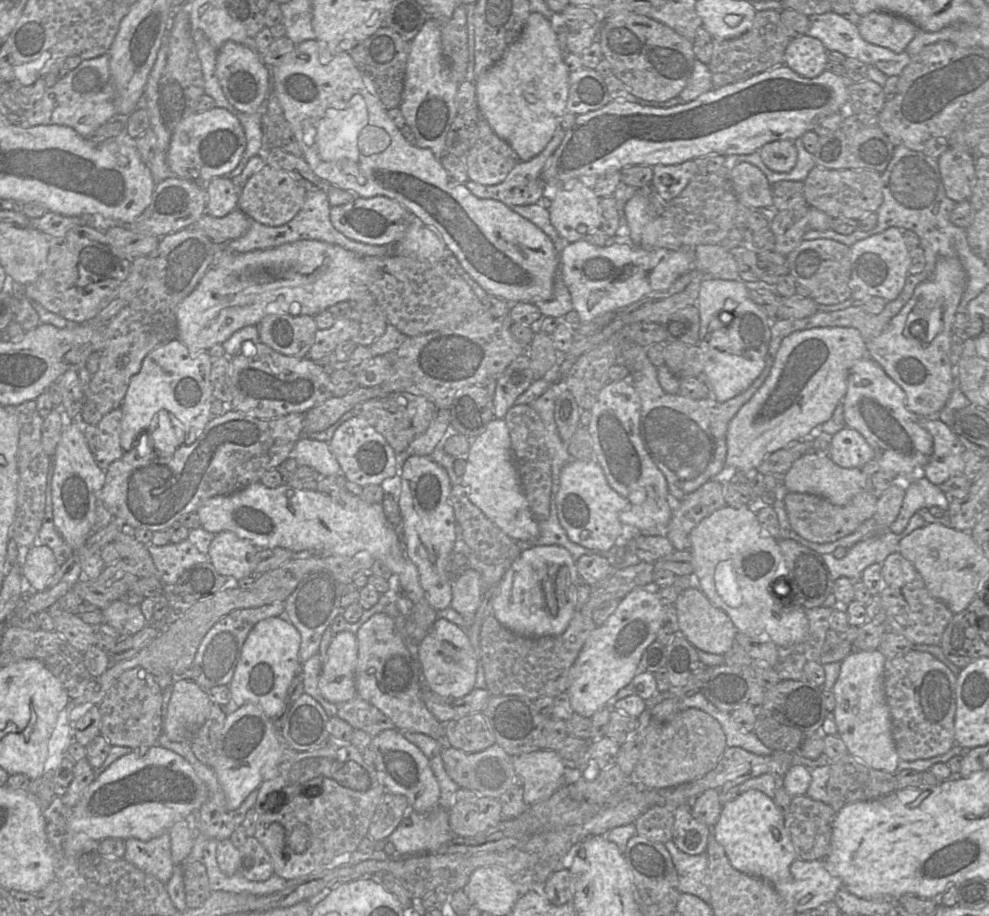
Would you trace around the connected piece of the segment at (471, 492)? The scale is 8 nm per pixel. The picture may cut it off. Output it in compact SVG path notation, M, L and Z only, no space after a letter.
M504 418L489 422L486 429L471 440L466 459L461 486L469 500L507 536L519 543L533 543L539 536L539 524L530 511L513 461L509 429Z

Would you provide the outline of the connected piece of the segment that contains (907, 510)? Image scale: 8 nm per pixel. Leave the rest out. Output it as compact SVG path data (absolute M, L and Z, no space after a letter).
M919 472L906 489L904 500L896 520L890 525L888 531L901 533L906 528L910 518L922 508L934 506L948 510L950 500L940 490L932 484L923 472Z

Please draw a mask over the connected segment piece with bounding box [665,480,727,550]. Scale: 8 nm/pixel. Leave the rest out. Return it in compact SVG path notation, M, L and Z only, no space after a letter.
M710 480L682 501L668 495L673 512L665 536L675 550L690 549L690 533L701 520L727 505L723 495L723 483Z

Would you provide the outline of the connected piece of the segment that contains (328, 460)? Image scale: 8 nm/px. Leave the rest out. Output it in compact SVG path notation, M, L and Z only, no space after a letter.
M300 437L289 454L298 466L309 466L321 476L337 476L342 471L327 442Z

